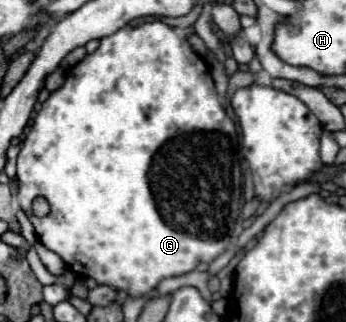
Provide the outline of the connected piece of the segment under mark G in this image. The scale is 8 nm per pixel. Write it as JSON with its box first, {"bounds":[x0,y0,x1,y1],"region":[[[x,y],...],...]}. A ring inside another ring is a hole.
{"bounds":[17,21,241,297],"region":[[[161,21],[143,23],[139,27],[123,27],[109,37],[101,39],[101,45],[95,53],[87,55],[81,63],[77,63],[65,83],[51,93],[51,97],[43,103],[41,111],[33,119],[33,125],[23,141],[21,153],[17,157],[17,199],[21,209],[31,219],[39,241],[65,259],[67,267],[77,275],[93,277],[99,285],[109,285],[117,291],[127,291],[133,297],[141,297],[157,287],[157,283],[165,277],[185,275],[197,267],[197,263],[211,263],[219,257],[231,241],[231,233],[239,215],[239,197],[241,197],[241,169],[237,159],[237,131],[235,123],[223,111],[217,101],[217,91],[205,61],[191,49],[183,35],[177,35],[175,29]],[[35,197],[45,197],[51,205],[51,213],[47,217],[35,217],[31,213],[31,201]]]}

